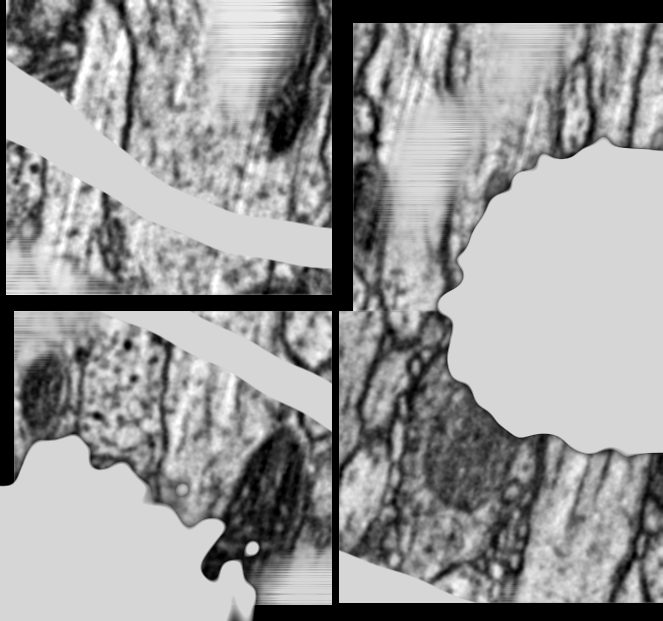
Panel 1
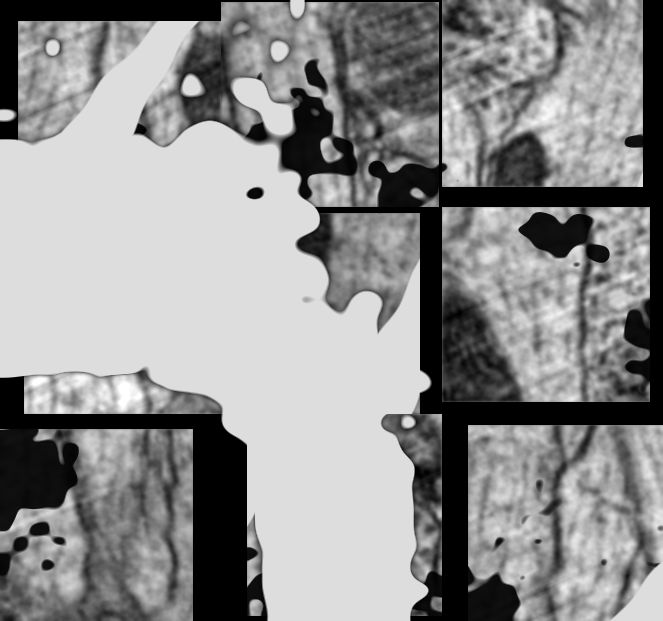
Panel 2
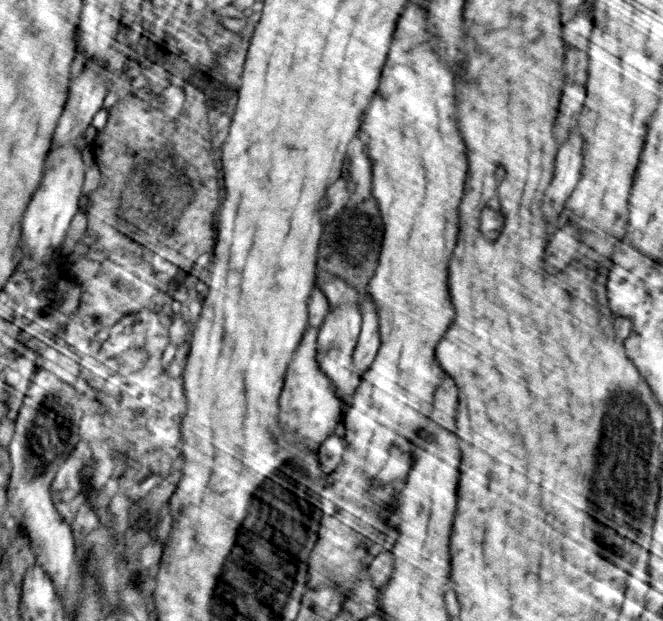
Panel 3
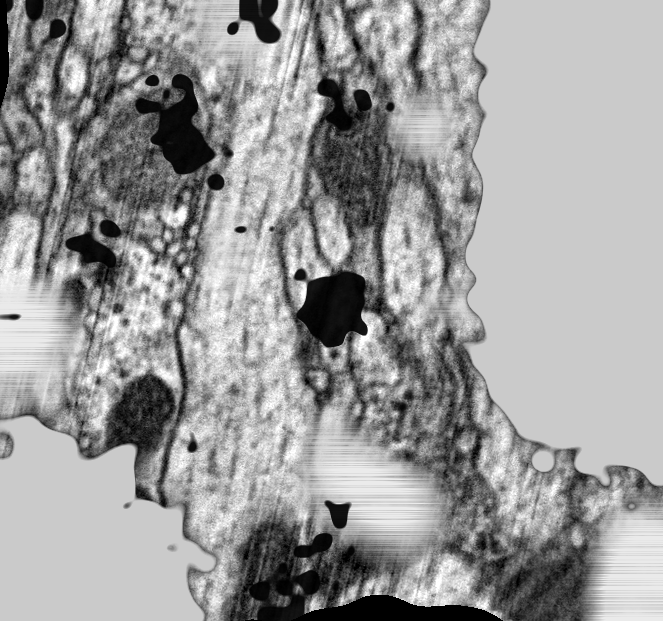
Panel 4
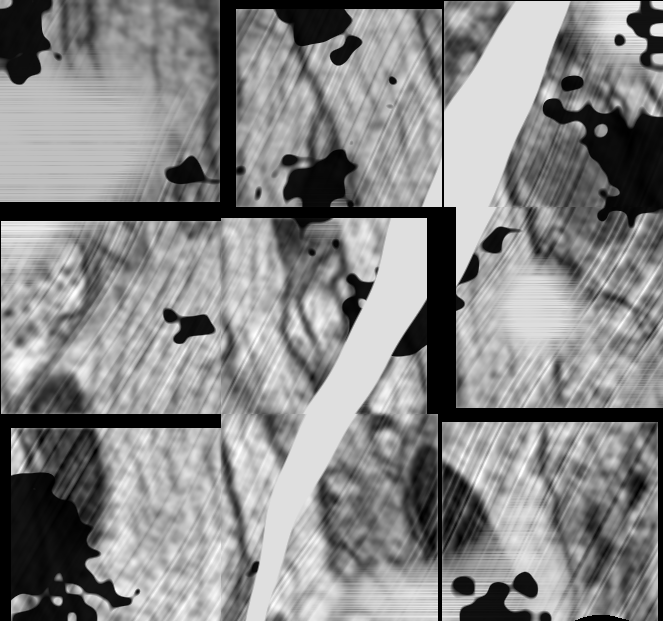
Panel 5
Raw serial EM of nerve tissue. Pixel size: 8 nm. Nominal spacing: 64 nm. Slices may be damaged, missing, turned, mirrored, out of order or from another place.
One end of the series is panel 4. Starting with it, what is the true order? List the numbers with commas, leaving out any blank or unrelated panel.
4, 2, 1, 5, 3

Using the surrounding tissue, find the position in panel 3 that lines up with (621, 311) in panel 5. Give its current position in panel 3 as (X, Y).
(123, 327)

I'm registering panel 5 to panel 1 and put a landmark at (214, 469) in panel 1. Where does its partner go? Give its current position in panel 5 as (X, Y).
(497, 488)

